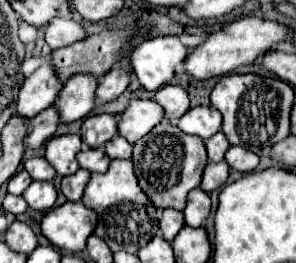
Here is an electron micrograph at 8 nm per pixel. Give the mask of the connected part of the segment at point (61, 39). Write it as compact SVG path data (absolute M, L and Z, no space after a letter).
M56 18L56 20L48 22L48 26L44 28L44 34L46 34L46 42L52 50L72 46L88 36L84 26L74 22L72 18Z

